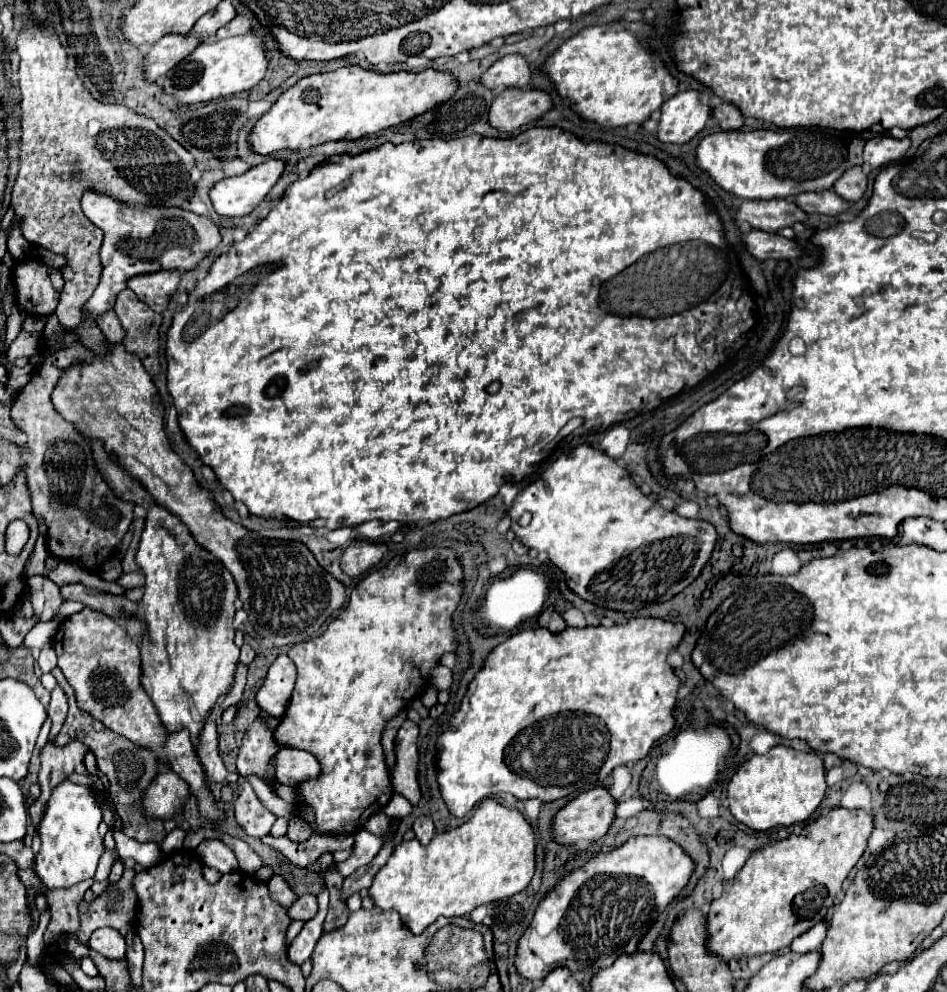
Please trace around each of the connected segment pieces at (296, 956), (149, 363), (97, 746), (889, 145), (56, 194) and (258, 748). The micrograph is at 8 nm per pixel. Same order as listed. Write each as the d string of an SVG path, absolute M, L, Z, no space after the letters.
M319 900L319 912L315 914L315 918L311 918L309 922L305 922L303 930L299 932L299 936L293 940L293 944L287 950L287 956L291 962L295 962L297 966L301 966L305 960L311 958L313 948L317 944L317 940L323 934L323 920L327 914L327 906L323 906L323 900Z
M125 288L115 302L115 312L127 330L123 340L127 352L141 358L143 366L151 376L157 376L159 366L159 326L161 314L155 314L147 304L143 304L129 288Z
M53 668L51 672L57 678L59 688L63 688L63 692L67 694L69 700L69 712L67 712L67 720L55 740L57 746L65 746L71 740L79 740L83 742L97 758L97 768L109 778L109 796L117 808L117 814L121 816L123 822L123 834L137 840L137 842L155 842L159 844L163 840L165 834L161 834L161 822L157 818L147 820L143 816L143 808L141 808L141 796L145 792L145 786L155 778L157 774L157 762L155 762L155 752L147 750L145 746L139 746L119 734L115 734L113 730L109 730L107 726L103 726L103 722L91 718L91 714L83 712L77 708L75 704L75 696L71 686L67 684L67 680L63 678L63 672L59 668Z
M885 136L877 144L875 140L869 140L863 150L863 160L869 162L871 168L883 168L893 160L901 158L907 152L907 148L909 148L909 138L897 140L897 138Z
M23 18L15 52L19 56L17 74L21 90L21 164L13 186L11 206L15 208L15 220L21 222L23 236L29 244L67 256L67 268L61 270L65 286L61 290L55 316L59 324L73 328L79 326L81 308L95 292L101 276L99 248L103 242L103 232L83 216L79 206L81 194L89 188L95 188L121 202L127 202L129 206L185 206L187 198L195 192L191 180L191 168L195 166L195 160L151 118L139 116L121 104L115 106L97 102L85 90L75 70L67 66L65 48L61 46L51 24L39 24L31 18Z
M261 712L261 714L265 716L267 722L263 722L261 718L255 718L241 740L241 748L239 748L239 756L237 756L237 772L241 776L256 774L267 778L268 762L271 756L281 748L273 742L273 736L271 736L271 730L275 730L279 720L265 712Z

